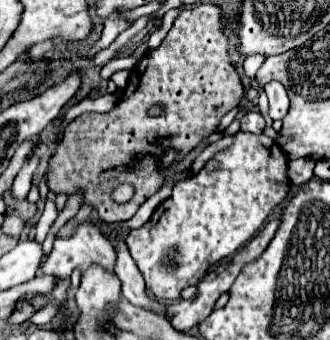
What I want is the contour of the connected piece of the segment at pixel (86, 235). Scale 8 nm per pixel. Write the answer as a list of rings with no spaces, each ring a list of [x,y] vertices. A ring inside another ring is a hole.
[[[87,218],[81,222],[69,238],[57,238],[53,250],[43,264],[43,274],[53,274],[59,278],[69,278],[77,268],[85,272],[91,264],[105,266],[107,270],[115,268],[115,250],[111,242],[103,236],[101,226]]]

